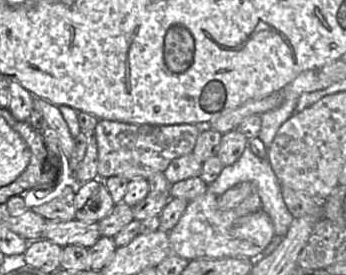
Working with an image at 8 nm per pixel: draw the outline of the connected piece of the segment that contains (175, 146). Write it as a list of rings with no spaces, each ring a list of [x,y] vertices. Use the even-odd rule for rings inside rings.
[[[98,120],[94,136],[98,149],[98,179],[120,176],[129,181],[164,172],[170,162],[193,152],[202,127],[195,124],[150,125]]]

